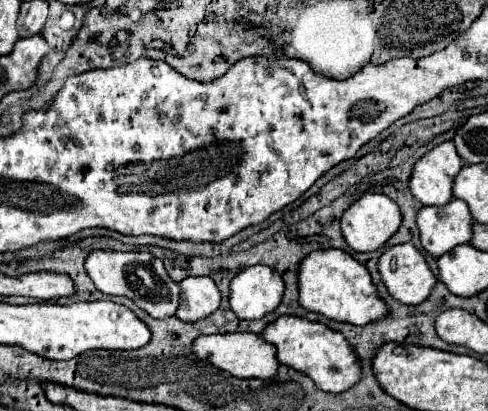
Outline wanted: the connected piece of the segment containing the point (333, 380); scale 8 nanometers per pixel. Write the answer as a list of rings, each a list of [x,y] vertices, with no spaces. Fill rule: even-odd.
[[[283,315],[275,323],[271,323],[261,335],[265,337],[265,341],[277,347],[277,359],[281,365],[289,365],[309,375],[321,391],[343,393],[361,379],[361,361],[355,349],[339,331],[329,329],[319,321],[309,321],[297,315]]]

